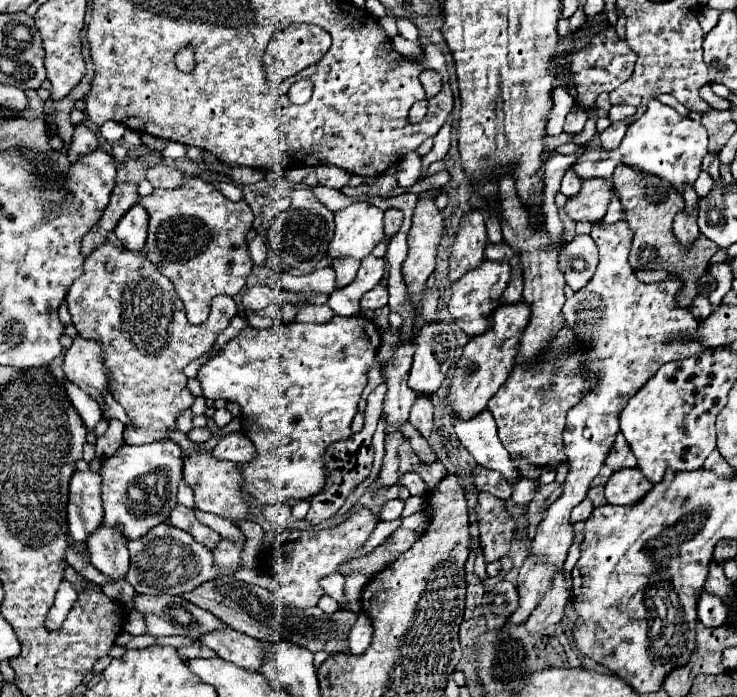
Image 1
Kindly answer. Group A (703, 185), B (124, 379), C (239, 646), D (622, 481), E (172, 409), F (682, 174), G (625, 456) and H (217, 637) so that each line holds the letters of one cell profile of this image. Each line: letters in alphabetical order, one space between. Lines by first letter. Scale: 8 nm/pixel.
A
B E
C H
D
F
G

